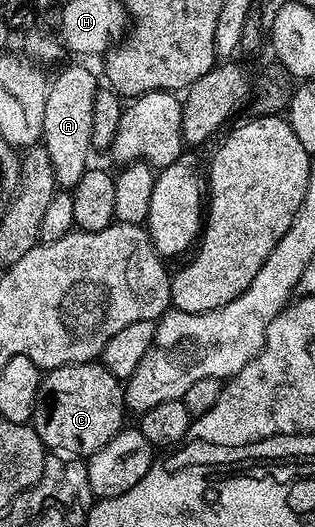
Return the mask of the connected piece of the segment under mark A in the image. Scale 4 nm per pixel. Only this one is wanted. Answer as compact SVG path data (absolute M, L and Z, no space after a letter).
M65 67L57 76L52 76L49 83L49 92L45 98L45 112L43 113L43 133L41 143L47 149L47 155L51 157L51 169L55 173L55 181L58 188L72 189L79 185L79 177L89 170L91 166L91 109L95 106L95 93L99 86L99 80L85 67Z

